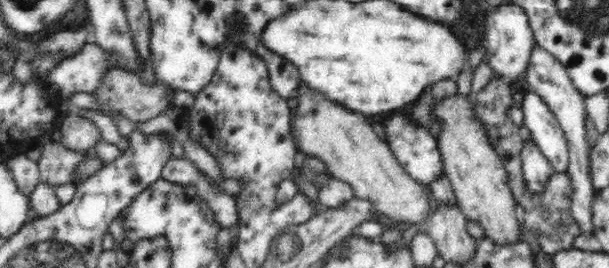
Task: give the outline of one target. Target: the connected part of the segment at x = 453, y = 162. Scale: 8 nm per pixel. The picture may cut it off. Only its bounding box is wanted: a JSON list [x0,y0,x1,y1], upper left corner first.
[434,95,522,246]

